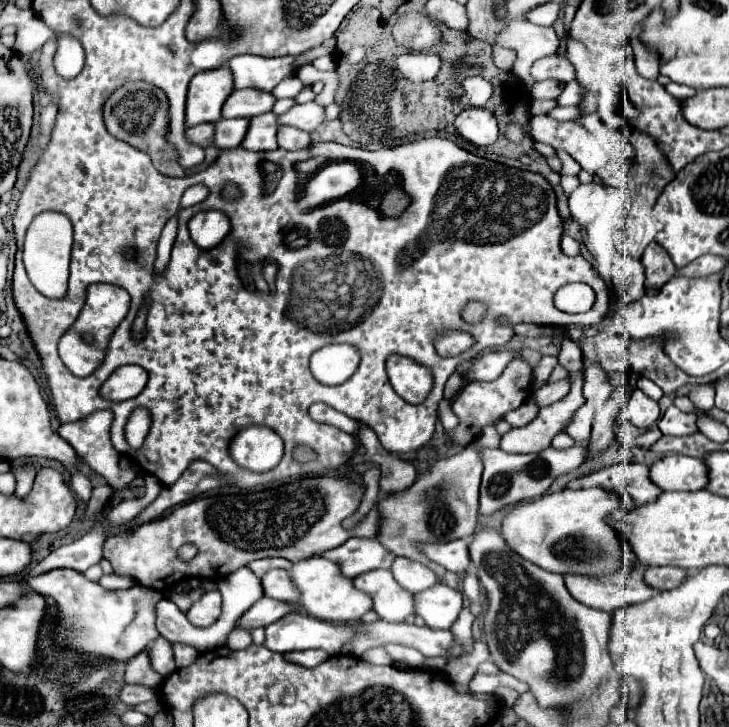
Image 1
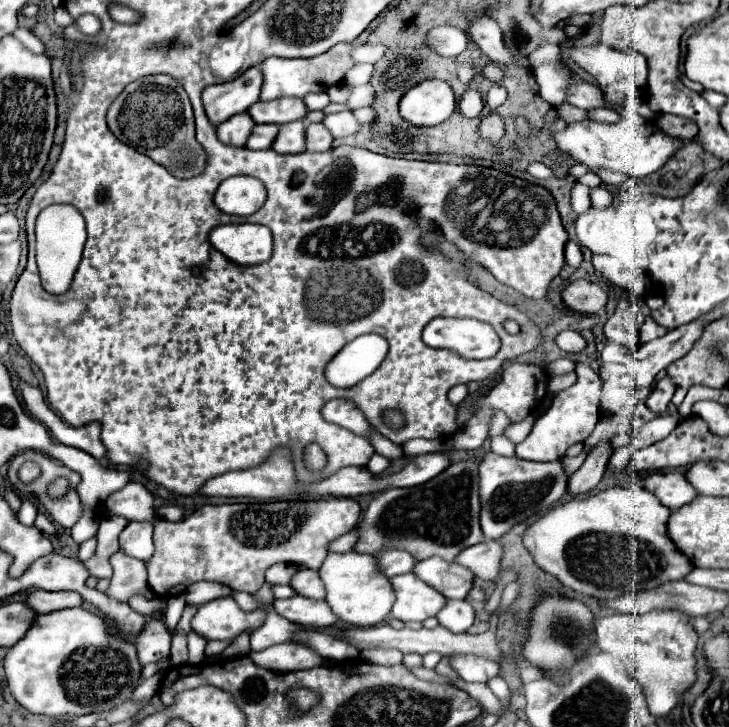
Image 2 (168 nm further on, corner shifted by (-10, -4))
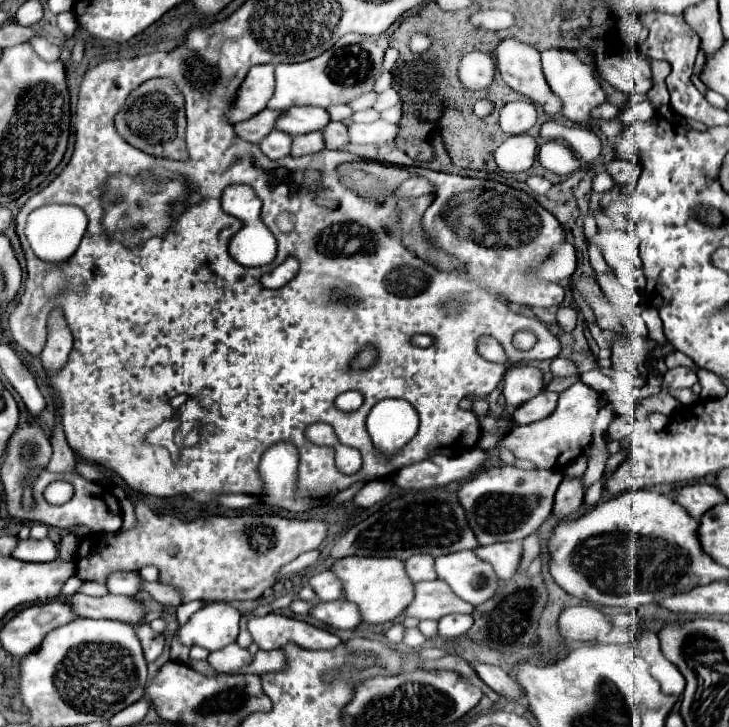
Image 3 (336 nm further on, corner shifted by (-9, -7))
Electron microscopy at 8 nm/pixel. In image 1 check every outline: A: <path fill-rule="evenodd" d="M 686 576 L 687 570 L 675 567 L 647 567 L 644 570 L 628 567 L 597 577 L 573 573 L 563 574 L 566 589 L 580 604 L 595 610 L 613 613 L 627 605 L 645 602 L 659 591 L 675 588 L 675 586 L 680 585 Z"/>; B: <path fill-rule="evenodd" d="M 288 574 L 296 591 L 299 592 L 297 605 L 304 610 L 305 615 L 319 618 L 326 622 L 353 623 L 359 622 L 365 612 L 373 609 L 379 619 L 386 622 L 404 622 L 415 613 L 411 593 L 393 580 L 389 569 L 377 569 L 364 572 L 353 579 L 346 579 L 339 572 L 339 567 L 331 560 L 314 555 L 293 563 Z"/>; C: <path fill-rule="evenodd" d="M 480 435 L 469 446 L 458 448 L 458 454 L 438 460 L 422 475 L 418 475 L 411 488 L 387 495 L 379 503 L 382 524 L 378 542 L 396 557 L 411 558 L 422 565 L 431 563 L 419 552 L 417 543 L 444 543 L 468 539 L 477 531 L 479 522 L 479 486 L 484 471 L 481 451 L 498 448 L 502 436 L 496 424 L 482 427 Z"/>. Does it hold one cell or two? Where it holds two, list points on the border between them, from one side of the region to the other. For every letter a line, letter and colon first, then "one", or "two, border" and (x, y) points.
A: two, border (644, 570), (642, 573), (643, 581), (658, 591)
B: two, border (352, 579), (351, 582), (371, 599), (373, 608)
C: one

